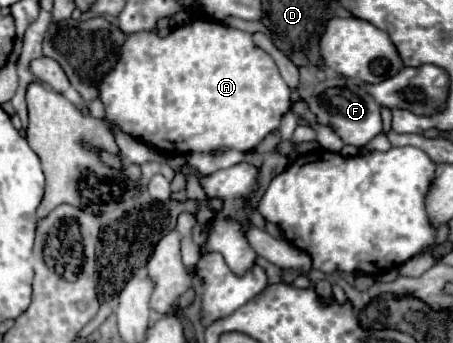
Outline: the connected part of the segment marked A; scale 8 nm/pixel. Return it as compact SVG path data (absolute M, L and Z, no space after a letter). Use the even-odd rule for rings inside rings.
M198 18L198 20L192 20L188 24L176 26L166 38L160 38L154 32L130 34L128 40L124 42L124 46L122 46L122 54L120 54L120 60L116 62L116 68L112 72L108 72L102 80L102 84L100 84L100 98L106 106L106 124L108 126L114 124L114 126L122 128L126 134L130 134L130 136L134 136L134 138L138 138L146 144L152 144L162 154L164 154L164 150L168 154L186 154L186 152L214 152L218 148L234 148L234 150L240 150L240 152L250 152L250 150L254 150L256 144L262 142L262 138L266 134L270 134L272 130L276 130L280 126L282 116L290 110L290 88L282 80L282 76L278 72L278 66L272 60L272 56L266 54L262 48L258 48L252 42L252 34L230 28L230 26L214 22L214 20L204 20L204 18Z

